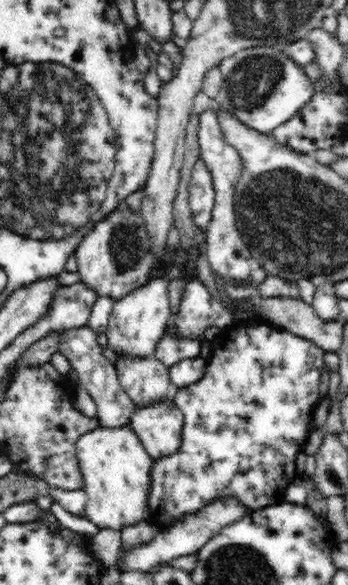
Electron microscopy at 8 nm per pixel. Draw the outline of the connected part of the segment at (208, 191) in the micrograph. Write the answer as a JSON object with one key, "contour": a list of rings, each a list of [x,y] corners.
{"contour":[[[201,158],[193,165],[188,196],[193,222],[205,232],[212,216],[215,191],[211,173]]]}

